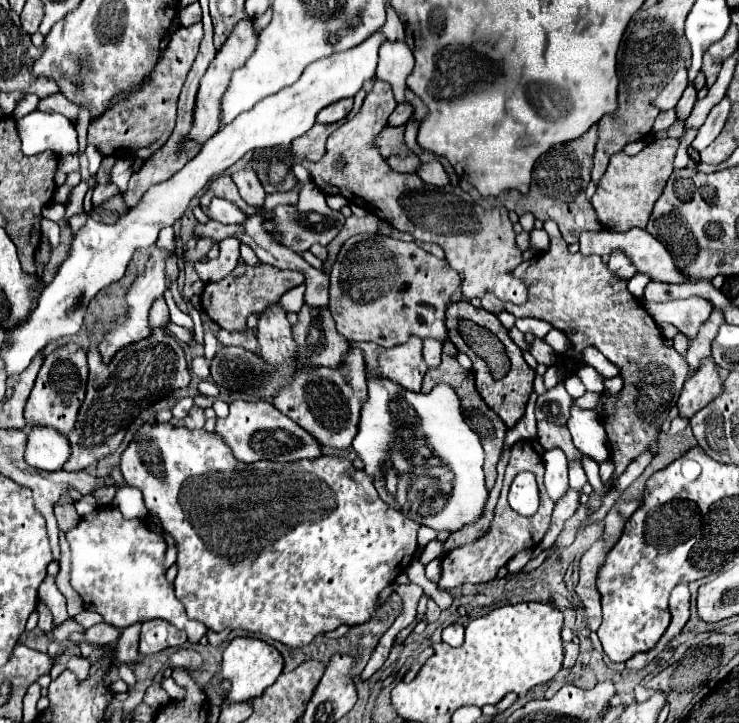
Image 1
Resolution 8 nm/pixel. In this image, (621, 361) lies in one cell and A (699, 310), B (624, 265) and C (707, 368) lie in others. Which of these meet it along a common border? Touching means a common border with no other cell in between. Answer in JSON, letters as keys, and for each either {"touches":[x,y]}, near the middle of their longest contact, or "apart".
{"A":{"touches":[650,315]},"B":{"touches":[615,275]},"C":{"touches":[681,388]}}

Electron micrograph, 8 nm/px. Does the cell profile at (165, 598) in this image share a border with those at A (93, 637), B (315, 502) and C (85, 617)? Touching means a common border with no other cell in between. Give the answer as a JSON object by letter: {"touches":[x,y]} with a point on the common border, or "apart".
{"A":{"touches":[111,625]},"B":{"touches":[185,610]},"C":{"touches":[95,611]}}

